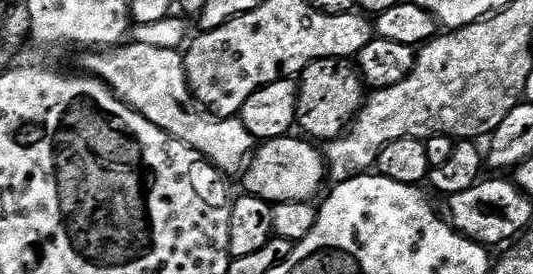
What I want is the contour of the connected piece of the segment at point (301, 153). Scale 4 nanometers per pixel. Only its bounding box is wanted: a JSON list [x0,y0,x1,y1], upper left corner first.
[243,134,329,206]

